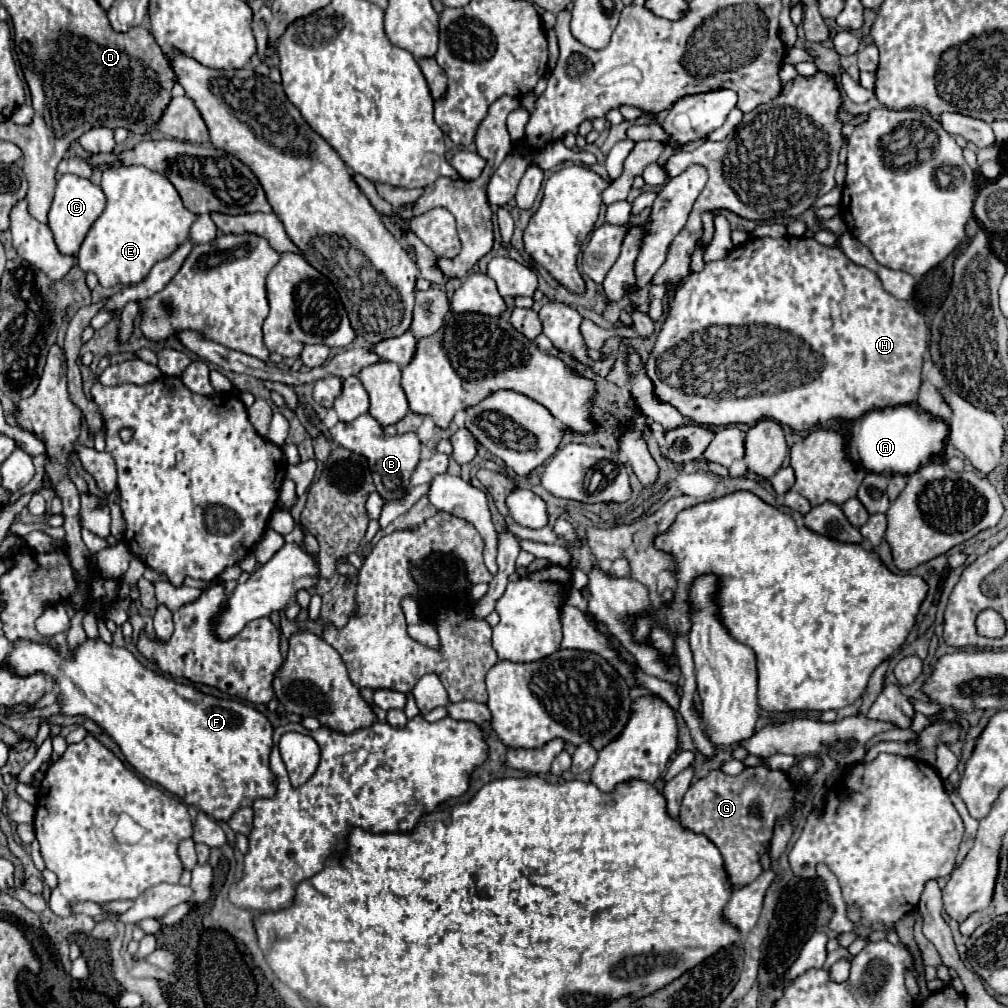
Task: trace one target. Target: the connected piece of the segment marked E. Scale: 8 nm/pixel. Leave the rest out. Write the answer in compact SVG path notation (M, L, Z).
M145 166L105 170L101 190L107 206L79 250L79 266L83 272L93 272L101 286L137 284L149 274L155 262L169 258L189 238L189 228L197 216L183 208L169 180L163 180L159 172Z

